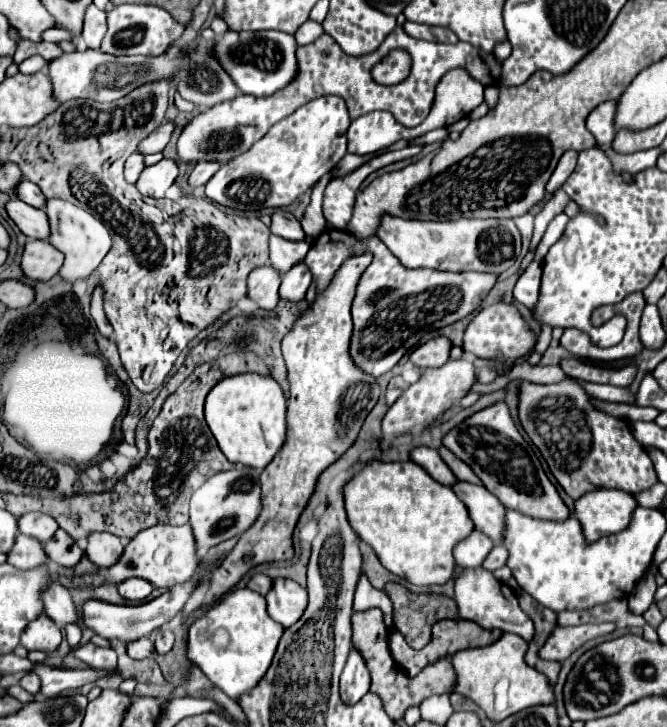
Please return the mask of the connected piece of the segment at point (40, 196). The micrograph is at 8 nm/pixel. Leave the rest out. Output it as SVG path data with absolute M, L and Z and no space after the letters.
M22 179L22 183L18 185L16 197L22 199L24 203L36 207L36 209L44 209L44 207L46 207L46 197L44 197L44 193L40 191L40 187L34 185L34 183L30 183L30 181L26 181L26 179Z

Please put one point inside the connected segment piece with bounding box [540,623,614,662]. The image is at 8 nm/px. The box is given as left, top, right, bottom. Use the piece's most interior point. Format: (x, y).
(566, 640)

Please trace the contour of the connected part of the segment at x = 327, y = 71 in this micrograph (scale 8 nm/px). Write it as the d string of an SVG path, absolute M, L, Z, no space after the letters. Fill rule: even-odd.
M396 27L384 43L360 57L346 55L340 45L330 37L330 35L320 35L314 43L302 45L296 51L298 59L298 73L296 79L290 81L290 85L278 89L274 95L268 97L252 97L252 95L238 95L230 101L218 103L210 107L208 111L192 117L176 143L178 159L184 163L198 163L198 161L230 161L244 151L248 151L258 139L266 135L266 131L282 121L284 117L292 115L298 107L306 105L310 99L322 97L322 95L338 95L346 101L350 119L356 119L364 113L384 109L390 111L398 123L406 127L416 127L420 125L432 107L434 101L434 91L440 79L452 71L452 69L466 69L472 79L480 81L482 85L496 85L500 81L500 61L494 55L488 55L470 43L456 43L456 45L446 45L446 43L430 43L430 41L420 41L410 37L402 27ZM394 49L404 49L412 57L412 69L410 75L398 83L398 85L380 85L372 77L372 67L380 63L390 51Z

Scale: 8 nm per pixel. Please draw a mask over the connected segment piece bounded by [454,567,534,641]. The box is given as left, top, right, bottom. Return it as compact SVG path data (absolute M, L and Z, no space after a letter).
M480 567L478 569L472 569L472 571L464 571L456 579L454 591L456 591L454 599L458 603L458 611L460 611L460 617L462 619L476 621L484 629L500 629L500 631L516 633L516 635L520 635L526 641L530 641L534 637L534 623L520 609L516 591L510 589L506 583L498 581L490 571L480 569Z

